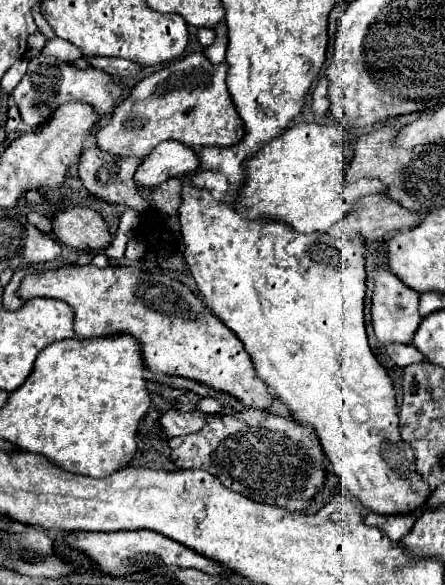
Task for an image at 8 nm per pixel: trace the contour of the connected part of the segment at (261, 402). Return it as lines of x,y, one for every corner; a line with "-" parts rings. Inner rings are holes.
70,264
70,266
40,270
40,272
32,272
24,276
16,294
22,300
40,296
40,298
56,298
66,302
74,310
74,332
80,338
94,338
94,336
106,336
106,334
118,334
118,332
128,332
136,336
142,344
146,366
156,372
178,374
178,376
200,380
216,390
222,390
240,398
246,406
266,408
272,402
272,396
268,394
268,386
254,372
250,354
246,352
238,336
230,328
226,328
216,316
212,316
210,310
206,310
204,302
188,286
164,274
150,274
138,266
98,268
94,264
84,264
84,266

